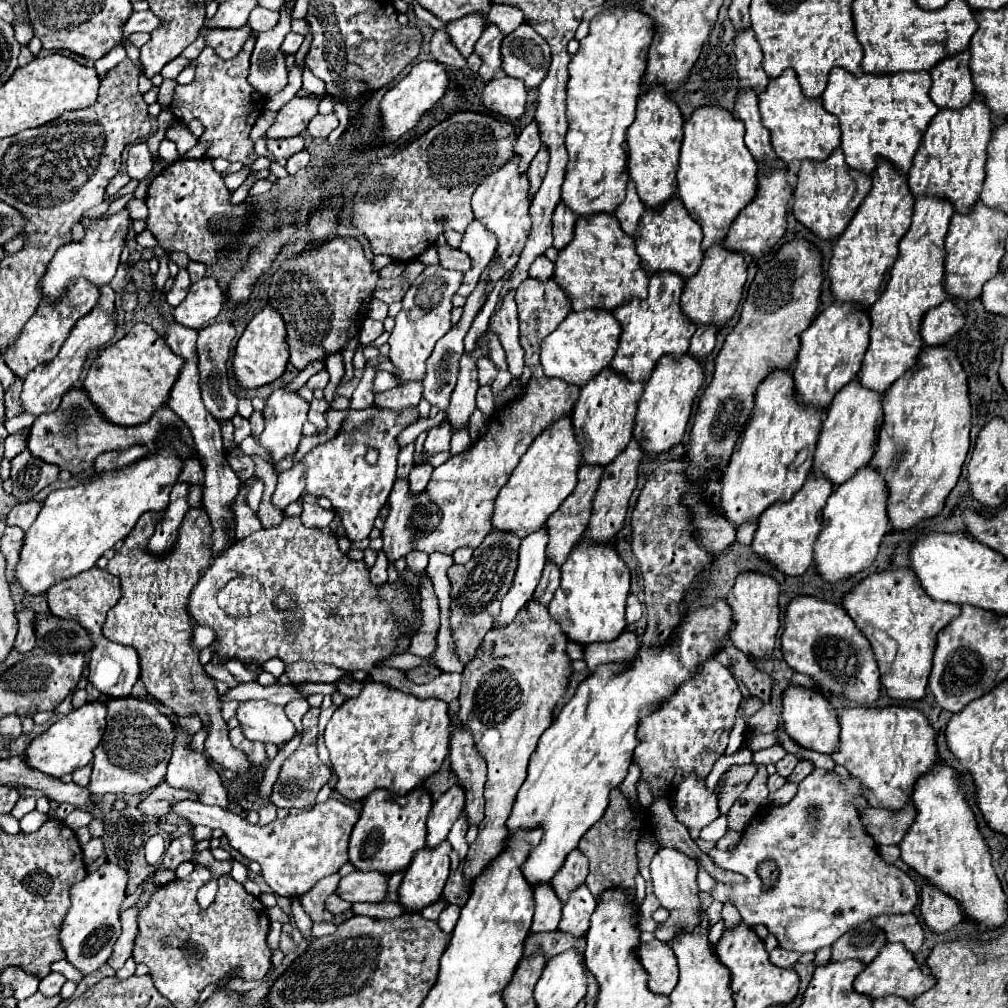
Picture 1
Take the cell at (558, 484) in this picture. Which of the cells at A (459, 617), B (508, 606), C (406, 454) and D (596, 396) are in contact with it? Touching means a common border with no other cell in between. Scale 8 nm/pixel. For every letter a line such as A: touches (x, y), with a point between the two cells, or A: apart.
A: touches (507, 532)
B: touches (533, 531)
C: apart
D: touches (576, 439)

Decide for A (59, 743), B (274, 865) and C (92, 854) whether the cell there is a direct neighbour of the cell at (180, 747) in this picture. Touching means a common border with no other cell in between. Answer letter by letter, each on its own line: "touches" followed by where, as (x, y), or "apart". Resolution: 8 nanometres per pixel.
A: apart
B: touches (212, 805)
C: apart

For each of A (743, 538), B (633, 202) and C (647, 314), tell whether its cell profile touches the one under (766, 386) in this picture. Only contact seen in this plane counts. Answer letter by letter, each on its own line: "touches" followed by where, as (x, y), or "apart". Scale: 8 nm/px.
A: touches (745, 523)
B: apart
C: apart

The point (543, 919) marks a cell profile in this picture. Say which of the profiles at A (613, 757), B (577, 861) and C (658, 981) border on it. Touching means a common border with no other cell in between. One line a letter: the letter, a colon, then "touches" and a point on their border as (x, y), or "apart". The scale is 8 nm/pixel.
A: touches (542, 883)
B: touches (555, 893)
C: apart

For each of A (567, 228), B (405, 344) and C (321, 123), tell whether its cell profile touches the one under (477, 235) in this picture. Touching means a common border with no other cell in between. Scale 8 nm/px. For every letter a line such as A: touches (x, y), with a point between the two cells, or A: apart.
A: apart
B: touches (460, 282)
C: apart

